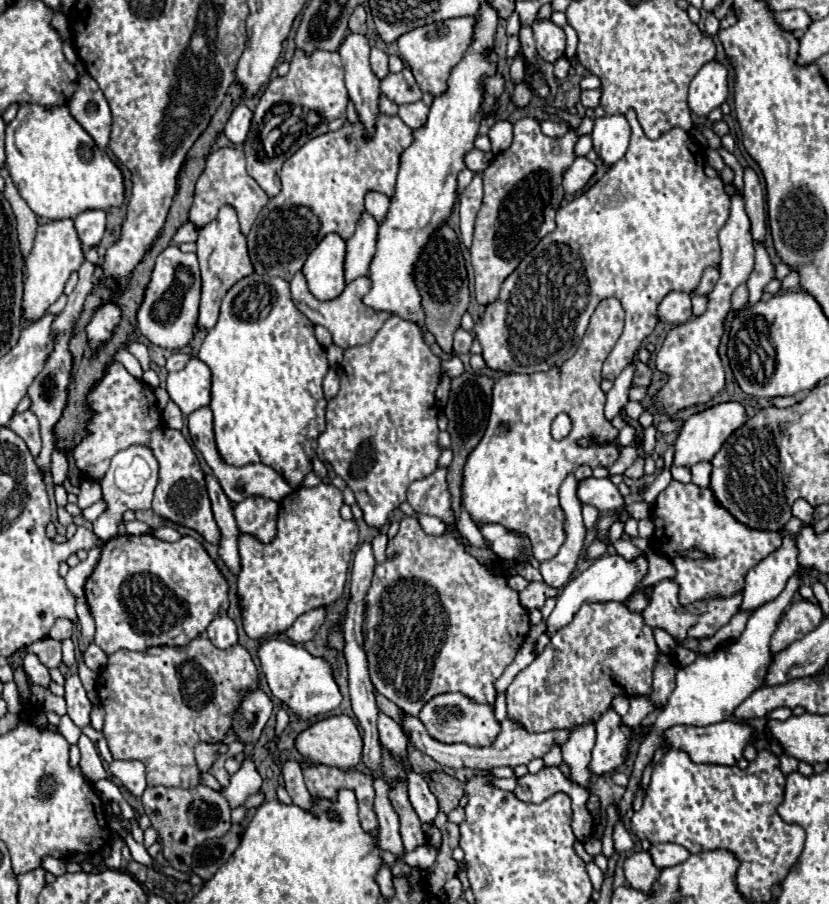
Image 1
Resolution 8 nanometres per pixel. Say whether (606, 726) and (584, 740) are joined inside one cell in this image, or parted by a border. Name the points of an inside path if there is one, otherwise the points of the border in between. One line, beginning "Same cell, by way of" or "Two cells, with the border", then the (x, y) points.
Two cells, with the border (592, 773), (591, 771), (589, 771), (588, 764), (589, 757), (591, 757), (592, 748), (594, 748), (596, 741), (595, 723)

